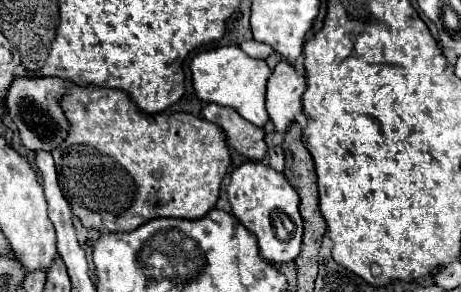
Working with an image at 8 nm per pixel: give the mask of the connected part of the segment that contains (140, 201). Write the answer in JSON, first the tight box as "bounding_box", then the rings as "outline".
{"bounding_box":[51,87,231,231],"outline":[[[77,87],[77,91],[69,91],[63,101],[61,107],[65,109],[65,115],[69,117],[71,123],[71,131],[69,137],[65,139],[63,145],[59,145],[59,149],[55,149],[51,155],[55,159],[55,167],[59,173],[59,187],[65,195],[65,199],[71,203],[73,213],[81,219],[81,223],[89,229],[97,229],[97,231],[133,231],[139,225],[157,219],[157,217],[177,217],[177,219],[199,219],[205,217],[217,203],[219,199],[219,191],[221,191],[221,183],[231,167],[231,147],[227,145],[225,133],[221,127],[217,127],[215,123],[209,123],[201,117],[195,117],[191,113],[159,113],[159,115],[145,115],[137,109],[137,105],[129,99],[129,95],[125,91],[119,89],[103,89],[103,87]]]}

